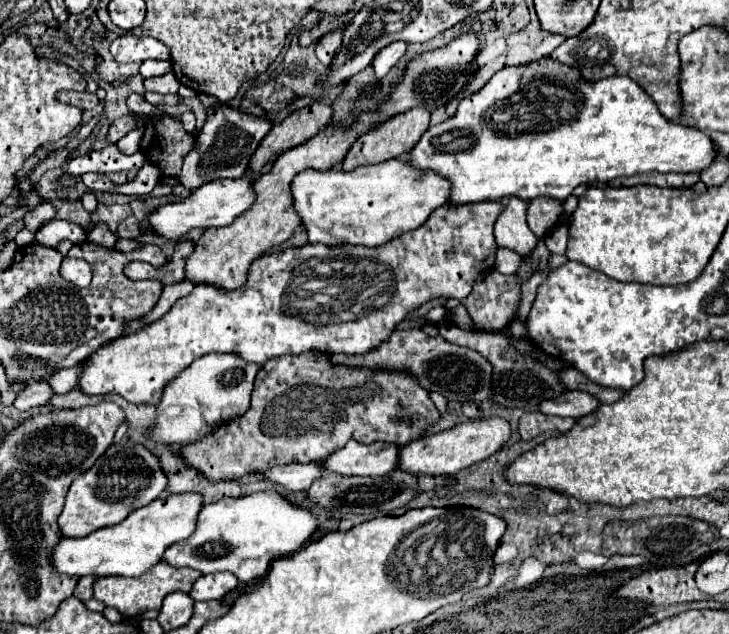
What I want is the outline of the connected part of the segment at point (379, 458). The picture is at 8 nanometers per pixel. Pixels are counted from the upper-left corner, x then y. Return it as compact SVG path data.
M348 442L344 448L328 454L320 464L326 472L334 472L340 476L384 476L396 470L396 444L356 444Z

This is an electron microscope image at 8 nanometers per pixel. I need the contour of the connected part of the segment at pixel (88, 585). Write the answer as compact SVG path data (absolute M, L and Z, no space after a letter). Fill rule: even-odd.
M86 576L86 578L80 578L78 580L78 586L76 586L76 590L74 590L74 596L78 598L78 600L88 600L88 598L92 598L92 584L94 584L94 576Z

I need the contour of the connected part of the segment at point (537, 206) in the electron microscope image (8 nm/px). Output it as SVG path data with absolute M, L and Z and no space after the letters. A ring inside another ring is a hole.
M540 196L528 202L528 226L536 234L536 238L544 238L562 218L564 206L562 200Z

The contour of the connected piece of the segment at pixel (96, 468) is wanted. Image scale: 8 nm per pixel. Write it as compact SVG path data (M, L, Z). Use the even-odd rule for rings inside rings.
M120 442L112 444L96 464L80 474L66 496L62 514L58 516L58 528L62 536L88 536L90 532L122 522L132 510L156 500L168 484L158 458L142 444Z

